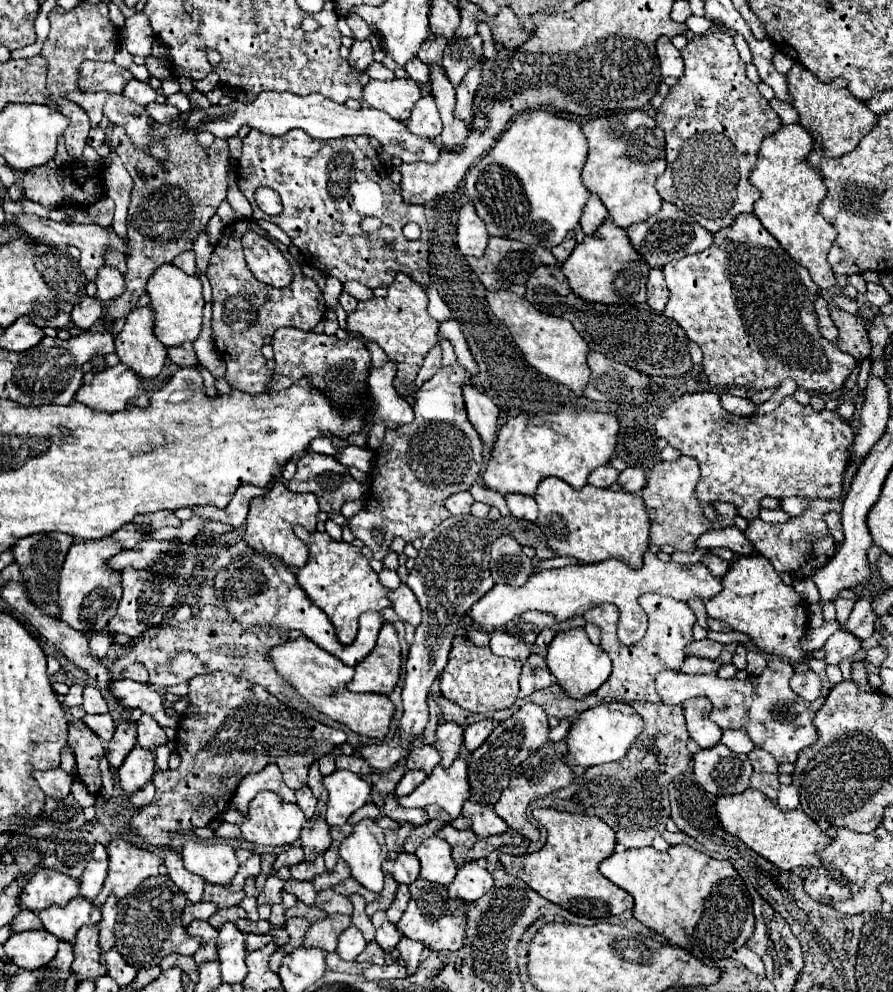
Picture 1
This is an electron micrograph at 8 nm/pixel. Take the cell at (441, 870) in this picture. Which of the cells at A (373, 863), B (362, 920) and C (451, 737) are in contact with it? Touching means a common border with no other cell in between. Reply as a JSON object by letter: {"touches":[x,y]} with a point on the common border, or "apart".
{"A":"apart","B":"apart","C":"apart"}

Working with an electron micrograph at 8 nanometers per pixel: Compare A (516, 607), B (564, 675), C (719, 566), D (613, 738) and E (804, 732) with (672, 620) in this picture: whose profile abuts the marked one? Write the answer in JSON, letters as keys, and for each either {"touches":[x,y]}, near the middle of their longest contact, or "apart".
{"A":{"touches":[642,608]},"B":{"touches":[611,663]},"C":"apart","D":{"touches":[618,700]},"E":{"touches":[655,680]}}

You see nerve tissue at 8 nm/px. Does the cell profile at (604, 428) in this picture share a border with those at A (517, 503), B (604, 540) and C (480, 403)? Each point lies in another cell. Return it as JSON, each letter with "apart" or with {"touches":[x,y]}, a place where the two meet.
{"A":{"touches":[519,493]},"B":{"touches":[559,479]},"C":{"touches":[495,440]}}

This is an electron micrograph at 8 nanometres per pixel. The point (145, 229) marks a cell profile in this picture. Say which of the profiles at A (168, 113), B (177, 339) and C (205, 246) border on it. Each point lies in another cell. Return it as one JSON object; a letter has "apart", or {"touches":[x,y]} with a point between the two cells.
{"A":{"touches":[168,124]},"B":{"touches":[153,272]},"C":{"touches":[196,237]}}

